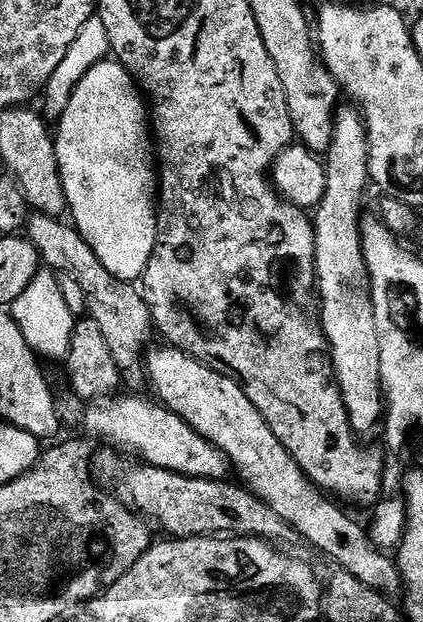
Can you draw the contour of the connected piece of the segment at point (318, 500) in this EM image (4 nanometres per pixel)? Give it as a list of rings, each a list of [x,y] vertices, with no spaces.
[[[170,345],[162,346],[152,346],[145,355],[145,379],[149,387],[156,391],[158,395],[156,398],[162,406],[181,416],[199,436],[205,437],[218,448],[227,457],[227,462],[233,471],[240,475],[238,478],[242,486],[253,492],[261,501],[265,501],[265,505],[269,505],[269,509],[273,509],[277,517],[284,519],[298,533],[304,544],[312,543],[321,554],[328,555],[335,562],[336,568],[348,571],[353,577],[357,577],[357,581],[369,585],[369,589],[379,591],[388,597],[398,596],[403,590],[403,578],[399,575],[398,562],[390,554],[376,547],[366,526],[362,527],[357,520],[350,519],[338,507],[339,503],[334,498],[328,497],[307,478],[291,455],[291,451],[285,449],[281,441],[278,441],[277,435],[253,405],[253,401],[246,397],[243,386],[209,369],[204,363],[187,355],[181,349]]]

